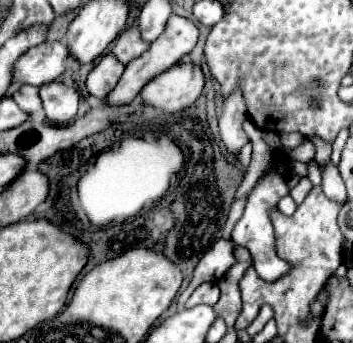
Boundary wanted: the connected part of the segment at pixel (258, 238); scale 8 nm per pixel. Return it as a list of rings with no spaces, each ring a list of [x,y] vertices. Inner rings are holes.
[[[277,159],[273,163],[273,167],[263,175],[263,179],[255,185],[255,189],[251,191],[249,199],[247,199],[247,205],[245,205],[245,213],[243,217],[237,221],[237,225],[233,227],[233,233],[231,233],[231,239],[249,249],[251,251],[251,257],[253,257],[253,267],[255,271],[267,279],[267,281],[275,281],[275,277],[279,275],[285,275],[289,271],[289,265],[285,265],[285,261],[281,261],[277,257],[277,249],[275,249],[275,235],[273,235],[273,225],[269,221],[269,209],[275,207],[279,203],[281,197],[289,195],[289,187],[285,183],[285,163],[283,159]]]

